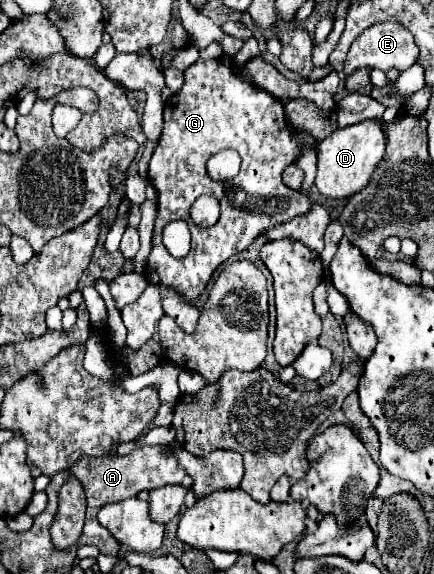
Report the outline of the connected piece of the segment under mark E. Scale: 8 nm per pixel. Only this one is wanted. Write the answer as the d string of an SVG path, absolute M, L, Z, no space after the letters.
M378 22L372 24L370 28L366 28L350 46L348 56L346 56L346 64L344 64L344 72L350 74L352 70L360 68L360 66L370 66L370 68L378 68L378 70L388 70L388 68L396 68L396 70L408 70L418 58L418 46L414 42L412 32L408 32L402 24L396 22Z

